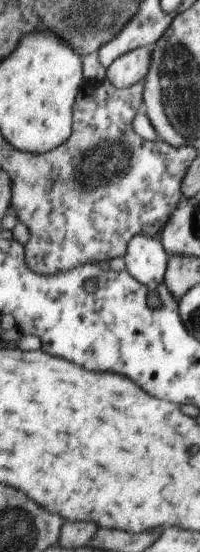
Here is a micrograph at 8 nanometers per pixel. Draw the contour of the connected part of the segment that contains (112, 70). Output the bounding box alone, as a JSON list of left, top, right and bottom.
[106,46,151,89]

